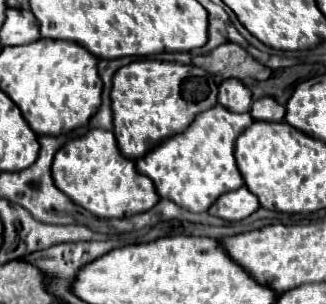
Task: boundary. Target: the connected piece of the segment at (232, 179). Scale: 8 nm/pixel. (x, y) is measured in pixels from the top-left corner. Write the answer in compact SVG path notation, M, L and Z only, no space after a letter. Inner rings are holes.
M216 104L198 114L182 134L166 138L162 146L156 146L150 154L138 158L136 170L154 182L160 198L168 198L188 212L206 212L218 196L244 186L234 160L234 142L252 122L250 114L236 114Z

